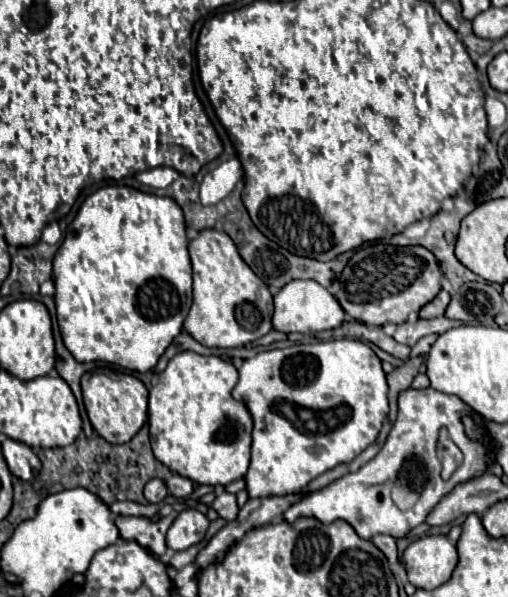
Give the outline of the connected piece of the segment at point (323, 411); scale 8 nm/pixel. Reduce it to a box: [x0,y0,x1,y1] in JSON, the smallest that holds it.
[232,338,388,498]

